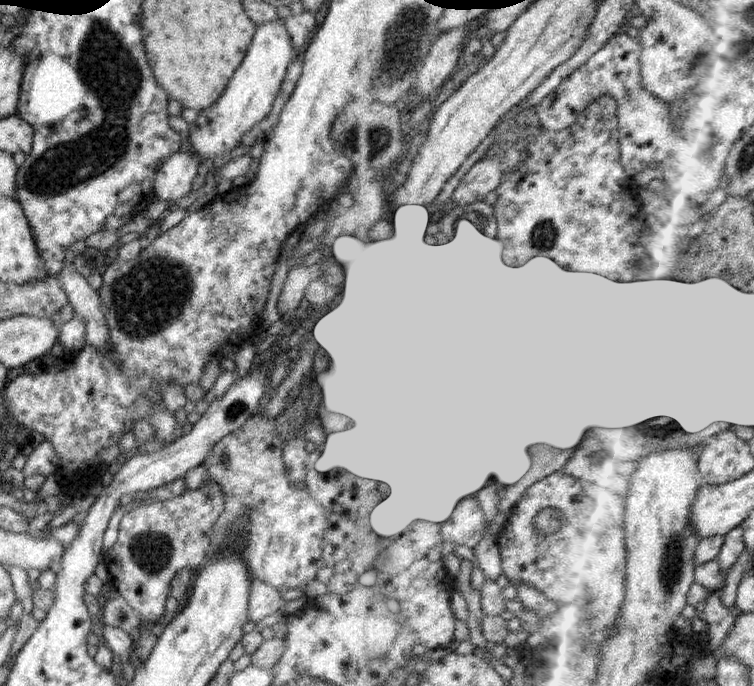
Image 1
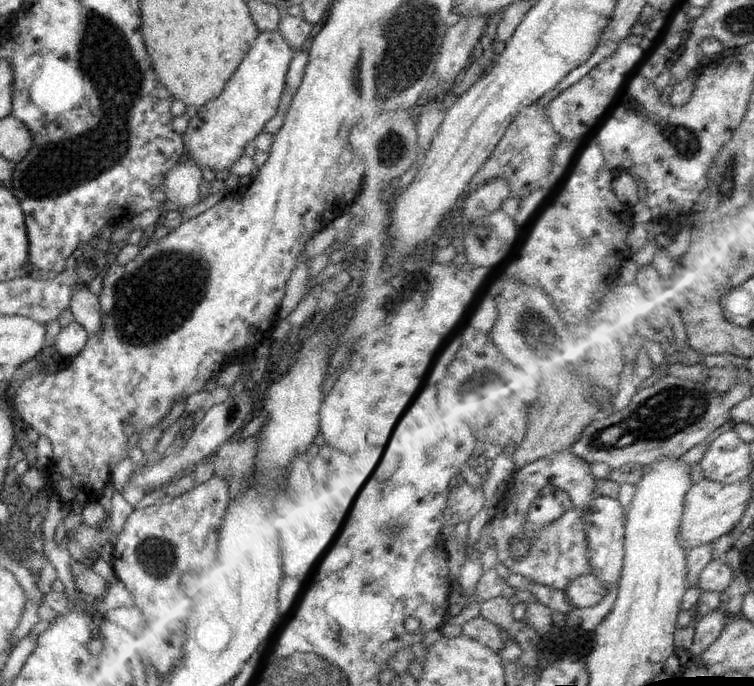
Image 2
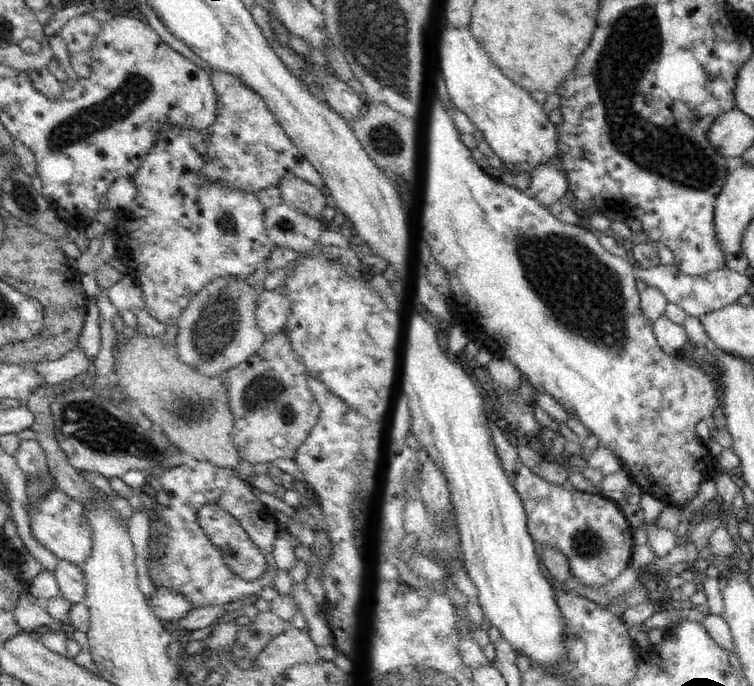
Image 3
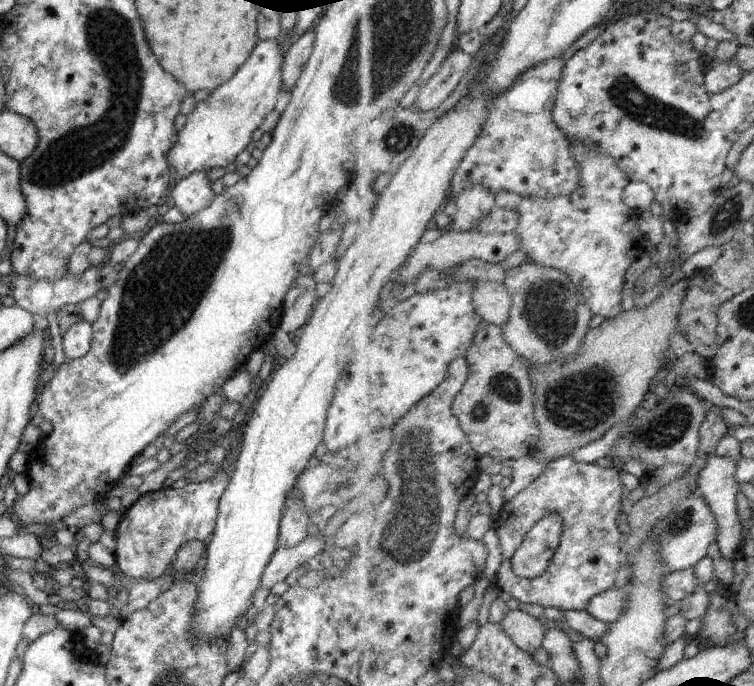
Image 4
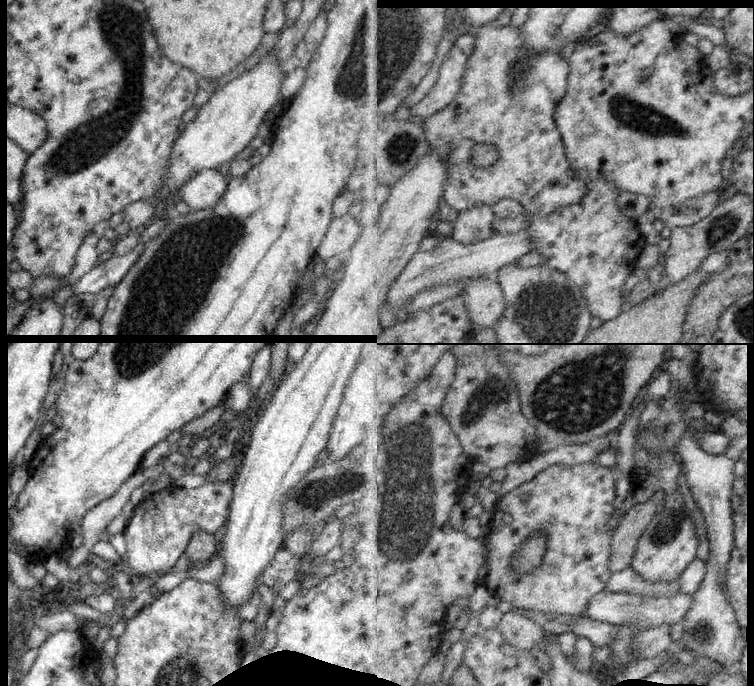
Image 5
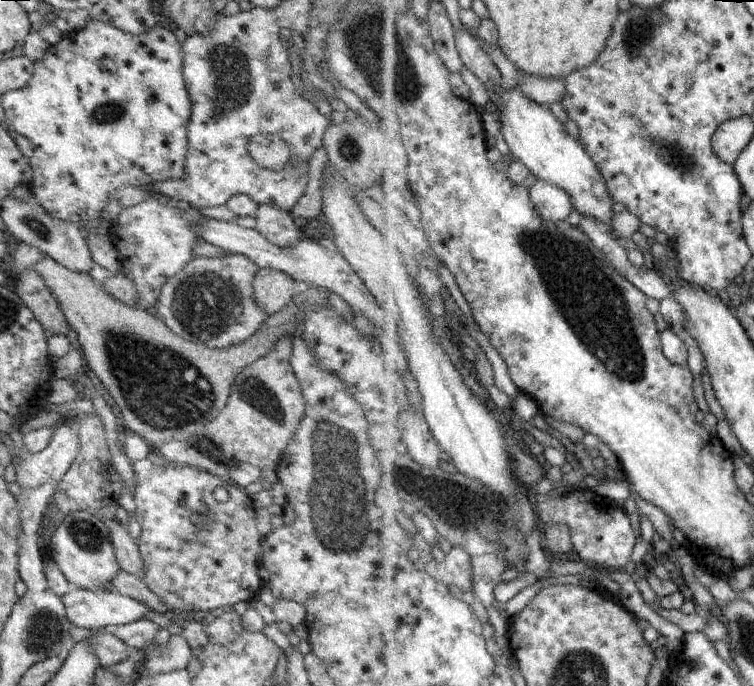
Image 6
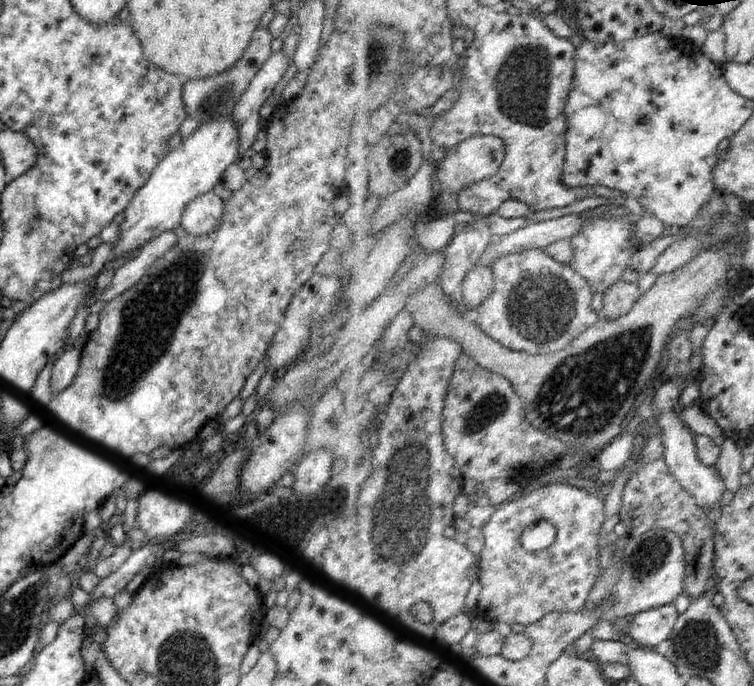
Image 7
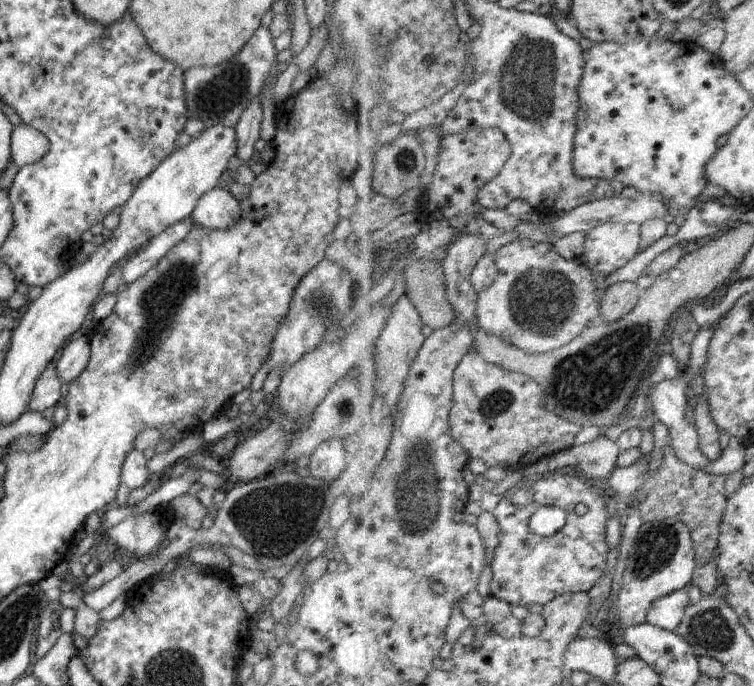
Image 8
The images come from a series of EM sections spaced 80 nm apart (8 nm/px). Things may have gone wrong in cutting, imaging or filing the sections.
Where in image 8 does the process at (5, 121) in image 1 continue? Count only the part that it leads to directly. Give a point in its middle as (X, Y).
(28, 146)

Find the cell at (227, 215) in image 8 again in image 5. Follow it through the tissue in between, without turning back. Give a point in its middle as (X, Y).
(204, 191)

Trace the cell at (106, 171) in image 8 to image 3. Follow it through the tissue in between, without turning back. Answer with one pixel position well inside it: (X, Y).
(634, 142)

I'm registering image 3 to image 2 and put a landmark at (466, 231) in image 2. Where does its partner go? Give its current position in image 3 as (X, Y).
(322, 216)

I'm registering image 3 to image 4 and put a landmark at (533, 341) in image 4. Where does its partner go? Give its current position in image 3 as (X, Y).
(236, 343)

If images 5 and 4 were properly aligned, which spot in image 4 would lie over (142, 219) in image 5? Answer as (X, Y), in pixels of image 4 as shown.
(135, 227)

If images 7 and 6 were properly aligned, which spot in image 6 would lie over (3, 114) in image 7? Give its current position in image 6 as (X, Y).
(742, 103)

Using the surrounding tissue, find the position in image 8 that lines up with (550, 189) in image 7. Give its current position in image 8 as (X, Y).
(553, 185)

